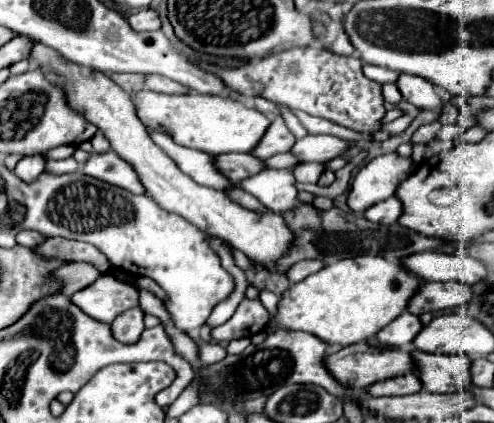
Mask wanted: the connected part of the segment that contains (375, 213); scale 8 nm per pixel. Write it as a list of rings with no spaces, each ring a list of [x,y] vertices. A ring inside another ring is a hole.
[[[391,196],[389,200],[381,200],[367,208],[363,216],[377,224],[393,224],[401,216],[401,202],[395,196]]]

